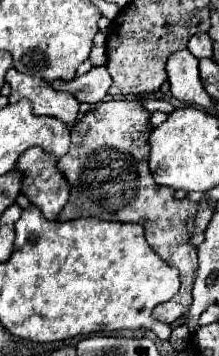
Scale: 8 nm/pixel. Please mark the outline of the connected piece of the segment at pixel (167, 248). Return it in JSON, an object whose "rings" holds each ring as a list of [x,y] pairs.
{"rings":[[[111,100],[99,102],[71,126],[71,148],[59,158],[57,170],[67,180],[79,180],[71,184],[69,202],[59,214],[59,222],[77,218],[97,218],[109,222],[133,222],[145,228],[149,246],[173,268],[179,270],[181,288],[169,302],[155,306],[153,316],[159,322],[175,322],[191,306],[191,286],[197,268],[197,250],[187,244],[189,234],[183,222],[197,212],[197,204],[187,198],[179,198],[171,188],[159,186],[149,178],[149,144],[151,126],[147,124],[149,112],[139,100]]]}

